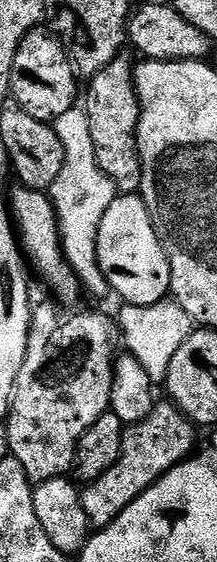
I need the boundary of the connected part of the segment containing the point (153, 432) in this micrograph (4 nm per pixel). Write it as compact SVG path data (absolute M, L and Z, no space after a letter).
M173 403L155 404L154 410L140 423L127 425L122 430L122 454L120 459L100 479L89 482L81 490L84 511L91 526L111 525L123 511L148 487L152 487L168 471L181 465L195 452L196 426Z

